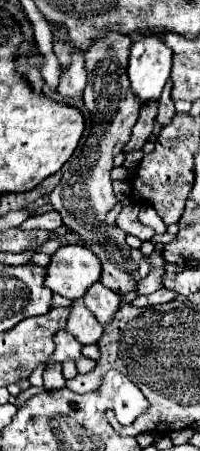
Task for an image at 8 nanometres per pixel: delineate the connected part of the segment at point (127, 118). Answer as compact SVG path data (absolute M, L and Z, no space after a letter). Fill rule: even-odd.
M109 31L93 39L93 43L87 47L87 87L83 99L87 111L91 111L91 131L81 149L77 149L75 155L65 163L63 177L49 197L55 211L61 213L63 223L69 227L69 231L81 235L85 239L85 247L93 249L101 259L101 283L119 295L137 291L139 269L129 255L129 245L125 243L127 235L117 227L105 225L103 219L105 213L117 203L109 177L113 169L113 159L117 155L117 149L123 149L129 143L131 129L139 115L139 101L131 91L131 83L127 79L127 57L131 43L133 41L129 35Z

